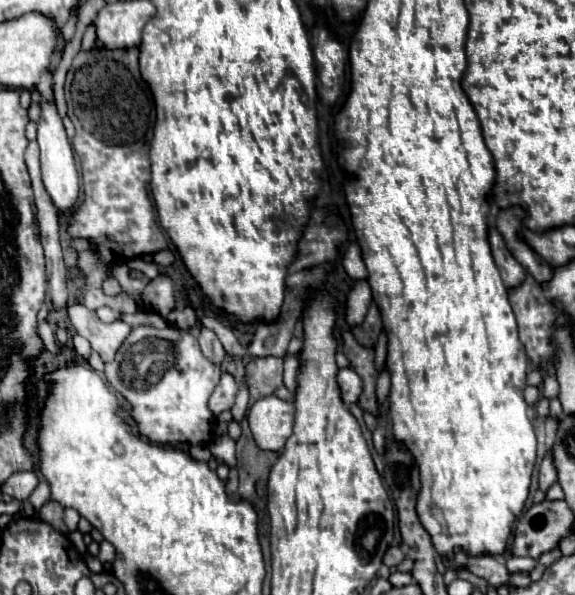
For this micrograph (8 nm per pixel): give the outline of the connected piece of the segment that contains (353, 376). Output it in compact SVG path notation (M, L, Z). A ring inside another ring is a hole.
M342 368L338 370L338 386L340 386L340 394L342 394L342 402L346 406L354 404L358 400L358 396L362 394L362 380L358 378L358 374L350 368Z

